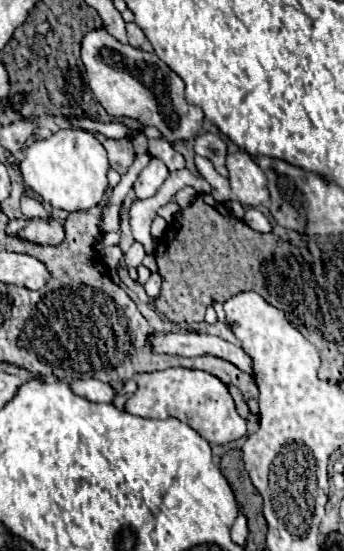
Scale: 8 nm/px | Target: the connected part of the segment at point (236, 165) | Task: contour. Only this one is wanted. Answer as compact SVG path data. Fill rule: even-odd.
M234 152L226 158L226 168L228 168L228 178L230 178L230 186L232 192L236 194L236 198L240 200L242 206L260 206L266 204L270 200L270 192L268 192L268 180L266 174L260 170L260 166L256 166L256 162L252 160L250 154L246 152Z

